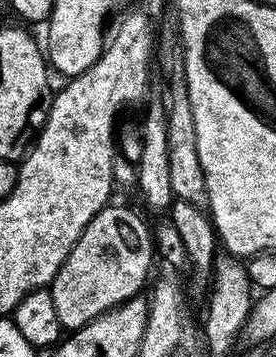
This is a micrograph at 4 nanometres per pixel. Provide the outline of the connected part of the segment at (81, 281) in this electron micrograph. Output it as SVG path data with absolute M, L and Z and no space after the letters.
M106 206L95 220L91 220L87 232L83 232L67 264L63 264L59 276L53 281L51 293L59 311L62 331L79 331L124 302L142 297L144 290L141 289L150 285L153 254L155 258L155 234L151 226L125 206Z

